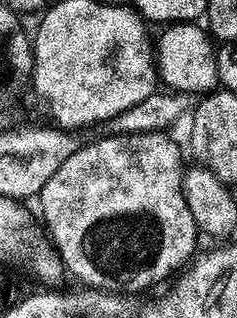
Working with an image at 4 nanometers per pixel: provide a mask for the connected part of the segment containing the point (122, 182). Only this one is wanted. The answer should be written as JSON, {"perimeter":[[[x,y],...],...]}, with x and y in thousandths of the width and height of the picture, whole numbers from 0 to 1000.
{"perimeter":[[[595,415],[591,421],[540,421],[536,428],[439,428],[397,434],[384,453],[380,443],[350,450],[346,465],[321,472],[321,484],[304,484],[304,497],[287,497],[287,509],[270,509],[270,522],[253,522],[253,535],[236,535],[236,547],[219,547],[219,560],[203,560],[203,572],[177,588],[169,607],[181,679],[173,679],[173,689],[186,695],[186,717],[207,752],[245,786],[245,805],[262,814],[274,852],[291,865],[300,855],[321,877],[350,881],[342,890],[367,909],[414,909],[430,918],[485,925],[599,918],[612,906],[633,906],[646,893],[675,890],[679,881],[705,877],[700,884],[713,884],[823,802],[819,777],[831,774],[835,755],[844,758],[844,733],[827,698],[810,698],[810,670],[793,660],[793,635],[776,635],[776,597],[768,594],[772,538],[768,478],[751,469],[747,447],[700,415]]]}

